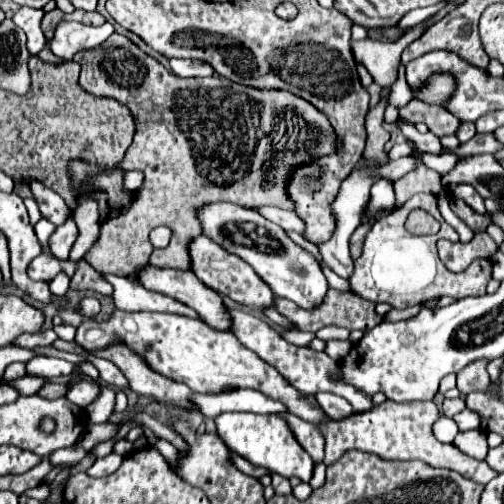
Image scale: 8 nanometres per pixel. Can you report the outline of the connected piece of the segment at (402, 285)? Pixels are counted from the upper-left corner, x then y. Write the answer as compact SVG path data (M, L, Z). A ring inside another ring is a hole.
M417 193L405 203L405 209L393 211L391 215L379 219L373 225L373 229L365 237L363 255L355 261L355 271L349 279L353 293L357 293L359 297L369 299L373 303L389 303L393 309L407 309L417 303L439 299L443 296L461 299L485 295L485 287L487 287L492 273L492 262L489 259L478 259L476 262L472 262L463 273L451 273L449 269L445 269L445 265L437 257L435 243L439 239L459 241L457 231L451 225L447 225L445 219L441 217L437 203L439 203L437 195ZM415 207L421 207L421 209L429 211L435 219L439 219L441 231L437 235L417 237L417 235L411 235L405 231L403 223L407 219L409 211Z

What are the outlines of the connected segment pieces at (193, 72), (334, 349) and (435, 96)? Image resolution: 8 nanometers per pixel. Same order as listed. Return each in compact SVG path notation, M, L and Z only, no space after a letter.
M171 59L169 65L179 77L209 77L215 73L215 69L201 59Z
M331 340L326 342L325 352L336 361L343 360L351 351L353 344L349 340Z
M433 73L421 87L417 87L415 97L427 103L447 105L457 89L457 81L453 73Z

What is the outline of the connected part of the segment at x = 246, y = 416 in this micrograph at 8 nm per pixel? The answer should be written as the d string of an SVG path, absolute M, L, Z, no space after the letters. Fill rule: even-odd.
M223 413L215 419L217 433L223 443L245 457L249 463L263 467L271 473L279 473L283 477L299 477L301 481L309 481L313 477L313 461L301 449L301 445L291 435L287 423L275 415L255 415L255 413Z

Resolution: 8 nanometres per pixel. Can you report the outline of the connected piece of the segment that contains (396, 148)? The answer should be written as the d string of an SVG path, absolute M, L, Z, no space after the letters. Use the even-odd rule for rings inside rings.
M407 142L397 143L388 152L389 160L396 160L405 155L412 155L413 151Z

